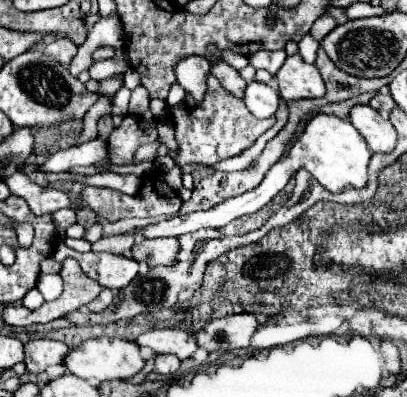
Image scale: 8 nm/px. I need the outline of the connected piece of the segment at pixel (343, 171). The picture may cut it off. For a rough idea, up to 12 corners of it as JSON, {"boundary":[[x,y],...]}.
{"boundary":[[314,114],[260,186],[136,238],[222,228],[268,204],[298,168],[326,190],[368,182],[372,152],[346,118]]}

